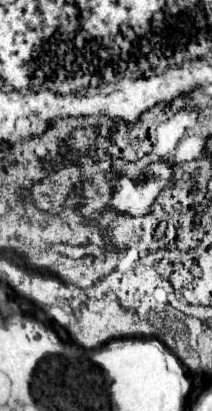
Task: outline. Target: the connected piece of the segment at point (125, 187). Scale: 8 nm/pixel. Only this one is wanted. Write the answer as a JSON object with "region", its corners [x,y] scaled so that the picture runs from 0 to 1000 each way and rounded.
{"region":[[[722,392],[684,406],[656,436],[608,436],[552,416],[524,416],[524,484],[505,504],[552,523],[675,528],[722,518],[722,494],[759,465],[816,445],[816,411],[835,392]]]}

